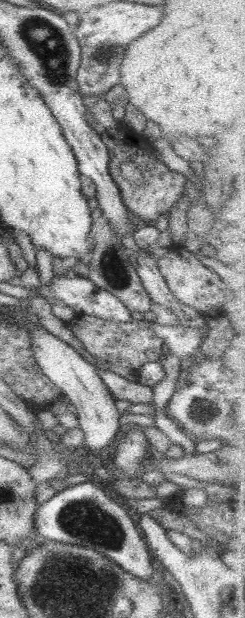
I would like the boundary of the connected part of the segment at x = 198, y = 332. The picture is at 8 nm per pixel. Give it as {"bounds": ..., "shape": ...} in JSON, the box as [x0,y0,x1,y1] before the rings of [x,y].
{"bounds":[146,322,208,360],"shape":[[[154,322],[146,325],[160,338],[164,344],[164,350],[169,351],[180,360],[189,356],[198,356],[195,351],[200,350],[200,344],[208,332],[207,324],[202,329],[191,328],[183,325],[161,326]]]}

